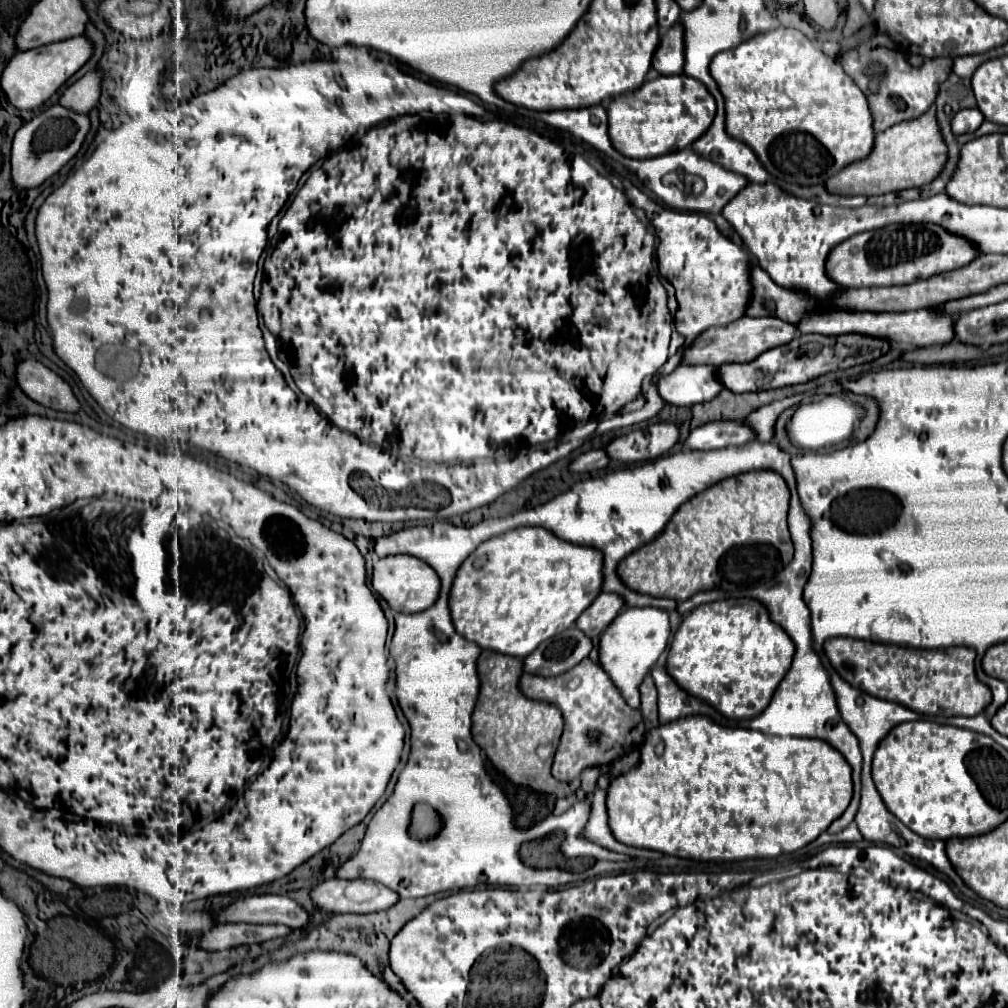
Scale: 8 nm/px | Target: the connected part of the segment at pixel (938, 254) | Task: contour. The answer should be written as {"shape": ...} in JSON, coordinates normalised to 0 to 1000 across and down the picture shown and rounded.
{"shape":[[[888,221],[862,231],[852,231],[822,251],[822,275],[834,285],[882,285],[902,283],[930,271],[953,267],[973,253],[969,243],[953,233],[941,231],[930,221]]]}

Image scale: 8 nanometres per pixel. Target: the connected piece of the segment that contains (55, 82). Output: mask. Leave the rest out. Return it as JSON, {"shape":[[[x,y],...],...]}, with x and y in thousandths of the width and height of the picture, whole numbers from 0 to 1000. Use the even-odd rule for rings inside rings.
{"shape":[[[84,35],[70,37],[64,41],[57,41],[51,45],[43,45],[29,51],[19,51],[1,74],[1,88],[5,90],[11,104],[17,108],[37,108],[45,102],[70,74],[74,74],[92,55],[92,41]]]}

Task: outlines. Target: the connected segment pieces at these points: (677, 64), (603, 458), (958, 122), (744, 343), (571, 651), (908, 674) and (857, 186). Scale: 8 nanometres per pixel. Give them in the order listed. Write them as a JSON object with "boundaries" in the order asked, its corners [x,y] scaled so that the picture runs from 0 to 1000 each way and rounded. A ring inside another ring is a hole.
{"boundaries":[[[[670,23],[656,37],[656,45],[648,55],[648,66],[656,74],[678,72],[680,66],[680,29],[676,23]]],[[[590,445],[590,447],[582,447],[578,451],[574,451],[564,465],[572,467],[572,469],[580,469],[580,467],[594,467],[600,465],[604,461],[604,451],[598,445]]],[[[953,108],[945,120],[943,120],[943,126],[945,126],[945,132],[947,134],[953,134],[953,132],[965,132],[967,128],[971,128],[971,124],[977,120],[975,112],[971,108]]],[[[735,314],[735,318],[729,318],[727,322],[715,324],[715,326],[701,326],[691,334],[678,352],[678,360],[703,360],[703,362],[717,362],[717,360],[737,360],[753,354],[755,350],[785,340],[791,330],[791,322],[781,320],[773,314]]],[[[564,622],[559,628],[539,636],[527,650],[521,652],[521,666],[553,670],[564,666],[588,644],[586,634],[572,622]]],[[[828,632],[818,636],[818,650],[822,652],[828,666],[842,680],[866,691],[892,697],[916,709],[965,711],[975,707],[979,699],[985,695],[983,684],[975,680],[967,670],[965,644],[938,642],[922,646],[922,644],[902,644],[892,640]]],[[[924,104],[920,112],[910,118],[890,122],[868,134],[868,146],[862,156],[852,162],[840,164],[834,172],[824,176],[818,184],[830,193],[878,193],[884,189],[906,188],[924,182],[939,162],[939,144],[934,136],[934,128],[928,116],[928,106]]]]}

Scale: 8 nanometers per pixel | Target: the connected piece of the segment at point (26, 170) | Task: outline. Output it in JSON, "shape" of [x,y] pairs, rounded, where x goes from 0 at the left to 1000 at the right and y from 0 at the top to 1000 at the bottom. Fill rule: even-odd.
{"shape":[[[53,104],[35,114],[15,132],[13,138],[13,148],[11,148],[13,182],[21,188],[31,188],[41,184],[45,178],[55,174],[66,160],[70,160],[76,154],[88,128],[90,120],[86,114],[66,108],[63,104]]]}

